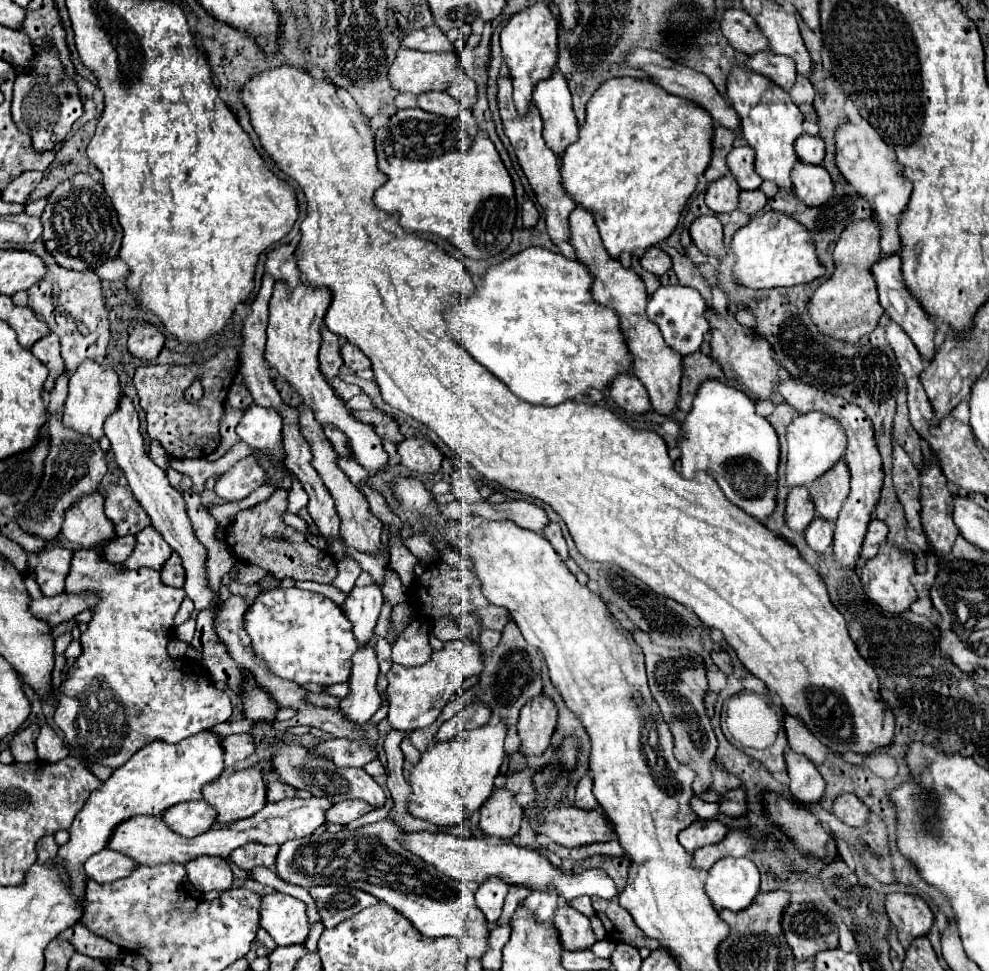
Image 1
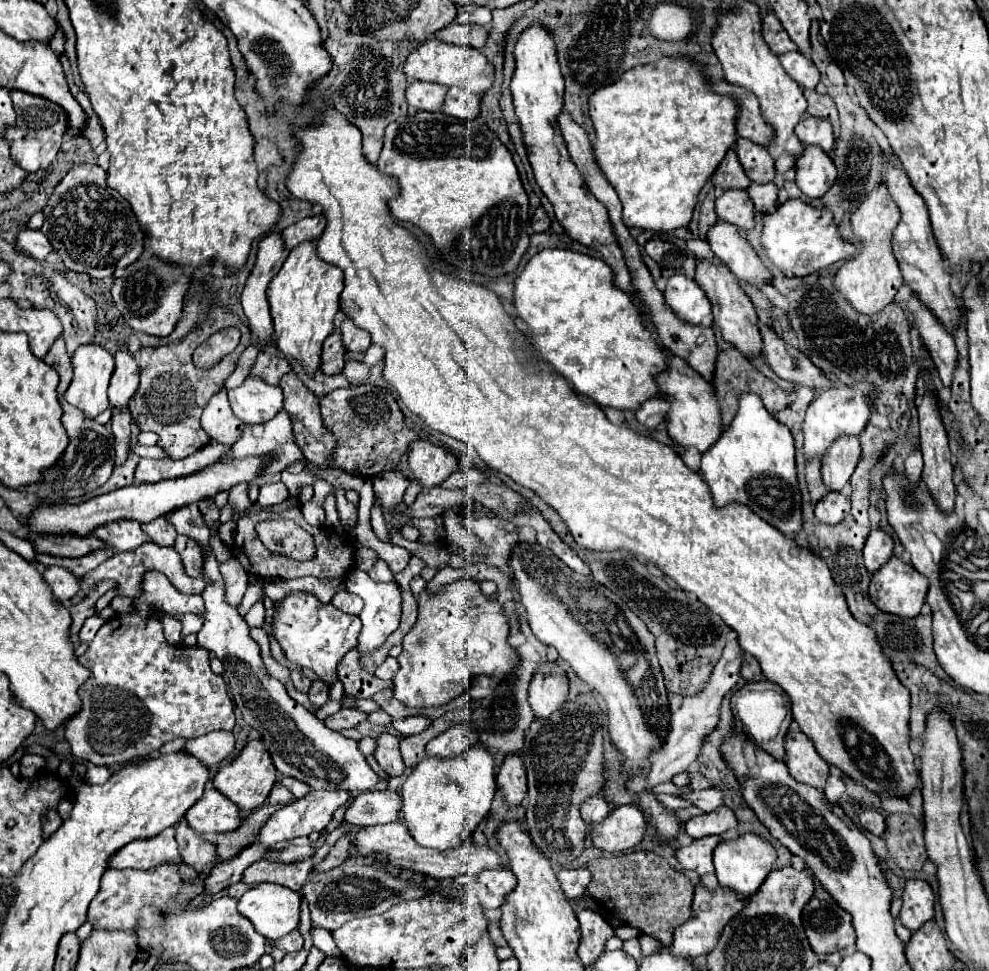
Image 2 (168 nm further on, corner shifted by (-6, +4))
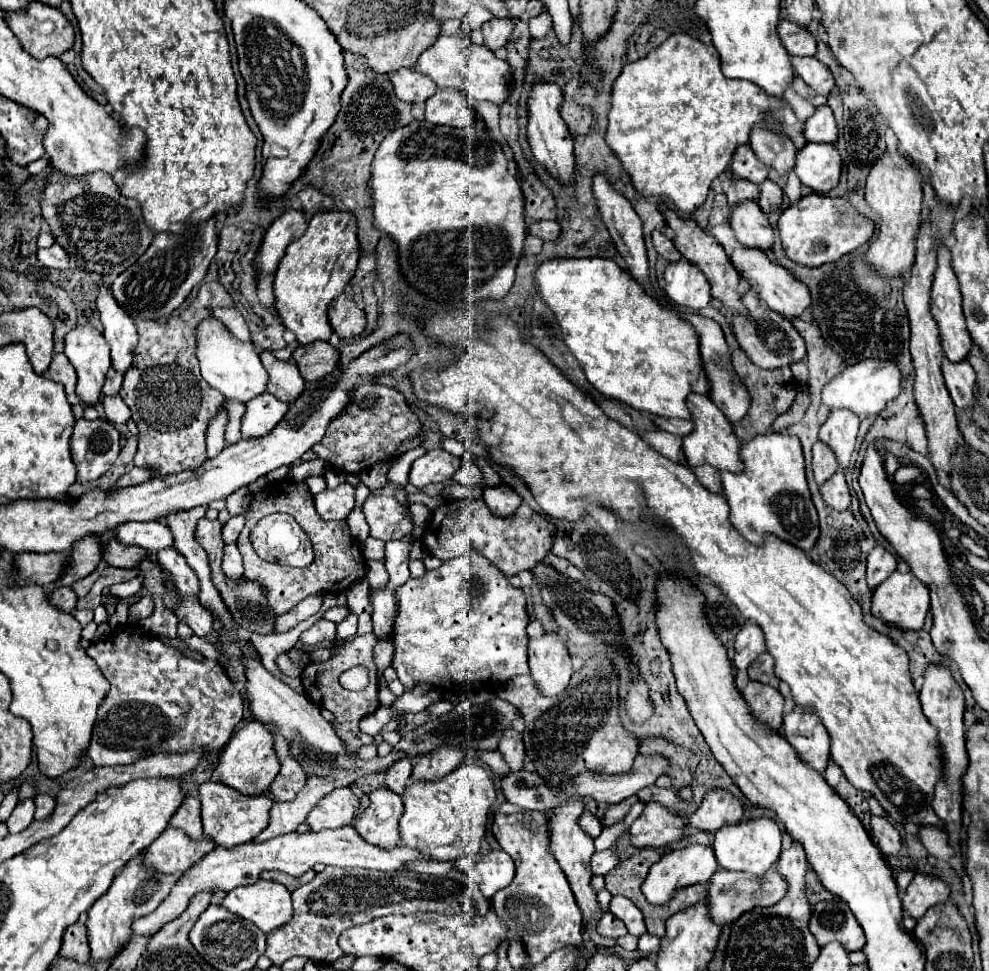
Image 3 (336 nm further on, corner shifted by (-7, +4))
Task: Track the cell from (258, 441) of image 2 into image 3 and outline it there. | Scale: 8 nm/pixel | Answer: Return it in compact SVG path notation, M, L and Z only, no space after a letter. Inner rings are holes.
M263 392L247 402L247 412L243 416L241 432L245 438L257 438L269 434L277 424L279 418L287 412L287 402L275 398L269 392Z

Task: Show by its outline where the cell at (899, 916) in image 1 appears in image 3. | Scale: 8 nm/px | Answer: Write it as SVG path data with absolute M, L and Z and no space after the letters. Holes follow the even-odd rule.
M917 872L903 896L903 910L919 920L931 906L945 902L949 898L949 892L949 884L945 884L941 878Z

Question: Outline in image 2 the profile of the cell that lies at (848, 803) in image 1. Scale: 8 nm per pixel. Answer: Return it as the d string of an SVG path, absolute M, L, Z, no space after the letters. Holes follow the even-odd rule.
M866 808L866 810L862 810L858 818L860 818L860 824L862 824L866 830L870 830L872 834L880 836L880 834L884 832L884 816L882 816L876 808Z

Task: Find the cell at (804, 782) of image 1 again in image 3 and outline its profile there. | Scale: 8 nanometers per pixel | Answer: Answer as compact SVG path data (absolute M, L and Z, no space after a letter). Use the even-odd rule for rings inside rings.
M795 704L793 712L785 714L783 734L811 768L825 770L829 762L829 734L811 708Z

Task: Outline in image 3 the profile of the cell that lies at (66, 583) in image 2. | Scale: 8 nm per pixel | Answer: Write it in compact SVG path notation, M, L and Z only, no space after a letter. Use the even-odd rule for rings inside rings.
M63 588L63 590L53 590L49 594L49 602L61 610L61 612L73 612L77 606L77 596L71 588Z

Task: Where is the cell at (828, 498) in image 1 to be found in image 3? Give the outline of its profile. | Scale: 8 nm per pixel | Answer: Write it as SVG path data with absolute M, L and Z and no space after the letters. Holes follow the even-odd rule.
M837 408L837 410L831 410L827 420L821 424L819 440L825 442L827 446L831 446L831 450L835 450L835 456L839 458L841 468L845 468L851 460L859 422L861 422L861 418L857 414L853 414L851 410Z

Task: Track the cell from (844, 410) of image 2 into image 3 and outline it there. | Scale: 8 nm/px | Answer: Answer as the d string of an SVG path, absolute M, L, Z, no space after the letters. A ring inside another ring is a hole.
M865 358L853 366L847 366L839 376L835 376L825 388L823 388L823 408L849 408L861 418L865 416L877 416L889 400L897 398L901 392L901 372L899 368L889 360L877 360L877 358Z

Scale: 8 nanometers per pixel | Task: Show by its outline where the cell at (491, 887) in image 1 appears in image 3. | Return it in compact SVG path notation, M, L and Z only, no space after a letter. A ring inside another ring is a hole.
M489 850L475 866L471 880L479 886L485 898L493 898L493 894L505 888L515 876L515 864L509 854L503 850Z

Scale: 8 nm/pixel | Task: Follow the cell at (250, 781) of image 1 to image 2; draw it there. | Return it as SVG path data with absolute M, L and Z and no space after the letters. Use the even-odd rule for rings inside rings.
M258 740L246 744L246 748L240 752L240 756L234 762L222 766L212 780L214 788L220 794L224 794L228 800L232 800L242 812L252 812L254 808L260 808L264 804L264 800L268 798L274 782L276 782L276 768L272 766L272 758L266 752L264 744Z

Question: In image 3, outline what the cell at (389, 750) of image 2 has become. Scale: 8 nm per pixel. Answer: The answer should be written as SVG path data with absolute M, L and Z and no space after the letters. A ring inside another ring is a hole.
M403 758L403 760L397 760L387 772L385 772L385 784L389 790L393 790L395 794L403 796L407 784L409 784L409 778L411 778L411 762L409 758Z

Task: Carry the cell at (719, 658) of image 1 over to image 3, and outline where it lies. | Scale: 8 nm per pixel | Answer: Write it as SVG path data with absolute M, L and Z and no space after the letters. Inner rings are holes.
M761 654L751 666L749 666L749 678L751 680L759 680L763 684L769 684L773 688L779 686L779 678L775 676L775 662L773 662L773 656L771 654Z

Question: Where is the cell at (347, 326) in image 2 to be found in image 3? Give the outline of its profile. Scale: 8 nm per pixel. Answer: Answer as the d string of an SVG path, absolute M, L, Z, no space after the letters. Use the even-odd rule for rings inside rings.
M341 294L329 306L329 324L341 340L351 340L365 332L365 312L353 298Z

